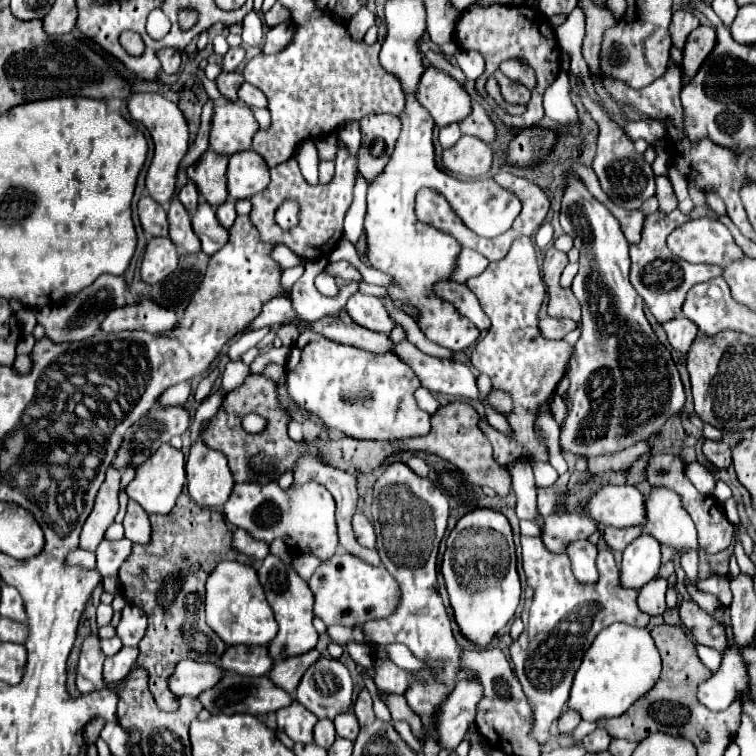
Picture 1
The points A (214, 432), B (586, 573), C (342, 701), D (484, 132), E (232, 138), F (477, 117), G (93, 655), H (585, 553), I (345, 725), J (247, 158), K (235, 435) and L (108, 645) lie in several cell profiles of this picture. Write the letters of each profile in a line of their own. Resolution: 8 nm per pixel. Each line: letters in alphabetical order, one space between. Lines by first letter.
A K
B H
C
D F
E
G
I
J
L

